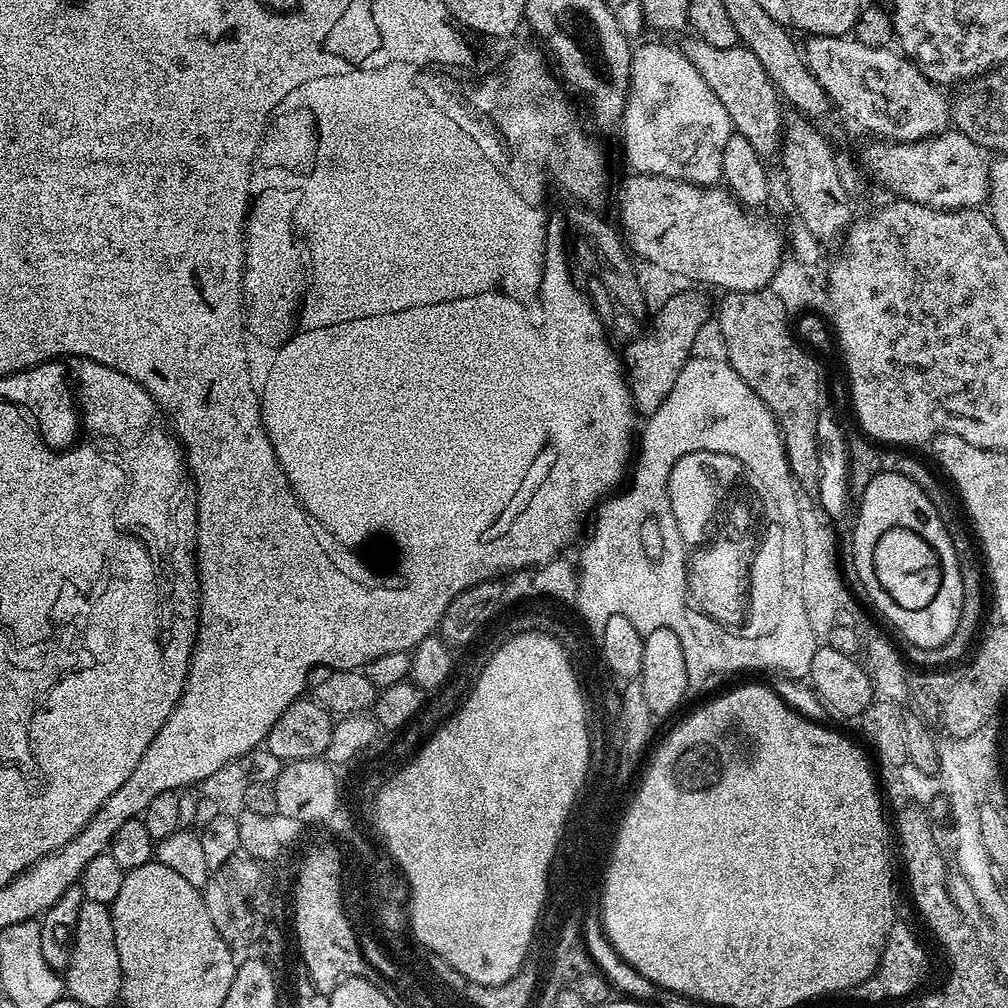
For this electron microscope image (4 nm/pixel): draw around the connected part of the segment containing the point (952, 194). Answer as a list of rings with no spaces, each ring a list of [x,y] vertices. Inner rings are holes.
[[[945,130],[939,132],[936,136],[927,136],[924,140],[914,140],[911,144],[902,144],[899,142],[872,142],[868,149],[864,152],[864,164],[889,188],[890,191],[896,192],[897,197],[909,200],[915,204],[922,206],[930,206],[931,208],[980,208],[981,205],[989,199],[989,161],[984,161],[985,153],[970,138],[966,138],[966,134],[955,130]]]

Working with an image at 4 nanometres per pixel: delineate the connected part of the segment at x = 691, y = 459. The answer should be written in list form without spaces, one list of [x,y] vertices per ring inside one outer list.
[[[706,450],[691,452],[678,458],[678,462],[674,462],[674,470],[670,470],[668,497],[670,498],[670,511],[674,513],[674,522],[678,522],[678,534],[684,540],[685,545],[697,545],[706,539],[705,533],[710,528],[708,523],[711,522],[716,507],[723,502],[728,487],[737,483],[736,473],[737,463],[734,458],[708,455]]]

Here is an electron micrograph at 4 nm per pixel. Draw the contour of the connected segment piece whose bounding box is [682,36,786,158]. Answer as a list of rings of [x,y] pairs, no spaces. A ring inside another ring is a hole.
[[[690,36],[690,39],[682,44],[682,51],[686,58],[690,58],[694,70],[702,74],[706,86],[714,90],[718,102],[726,106],[726,114],[730,114],[735,135],[746,138],[746,142],[750,142],[750,146],[754,146],[754,150],[758,150],[760,156],[775,157],[782,143],[782,129],[786,123],[786,116],[780,113],[782,97],[772,85],[762,62],[754,58],[749,48],[710,46],[710,42],[694,36]]]

